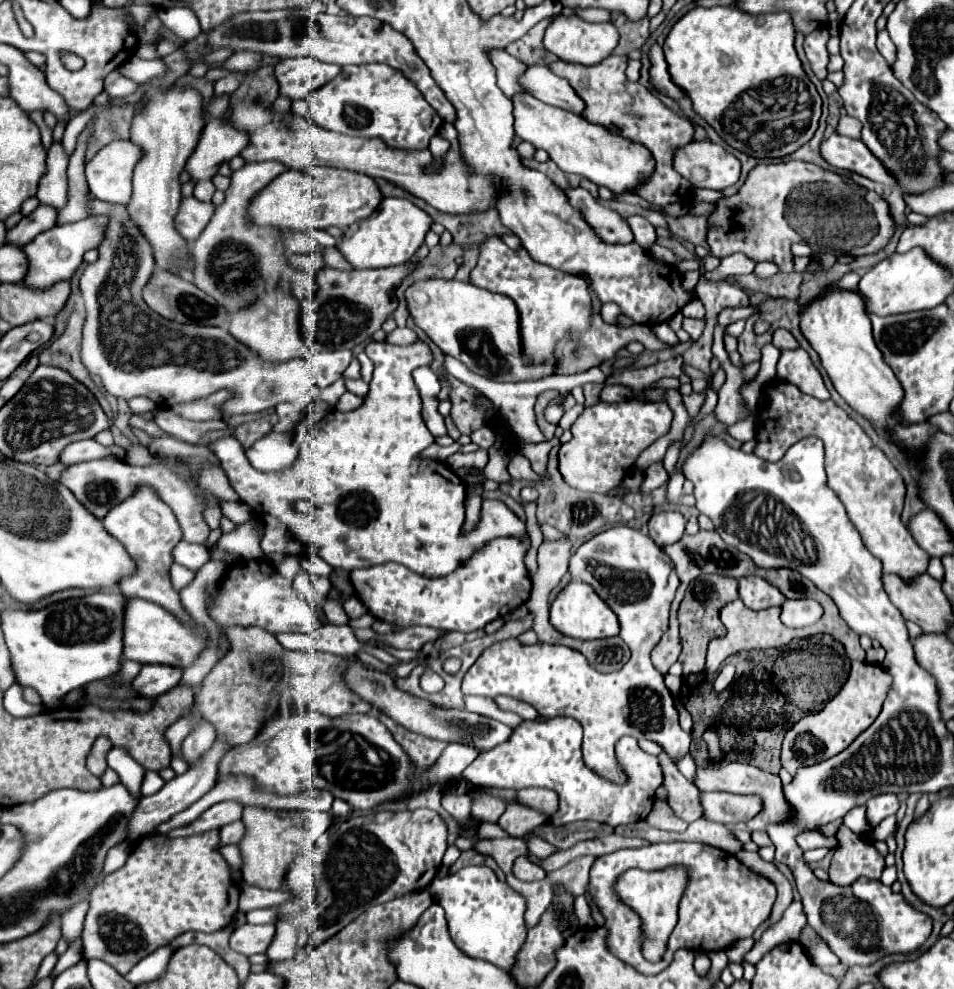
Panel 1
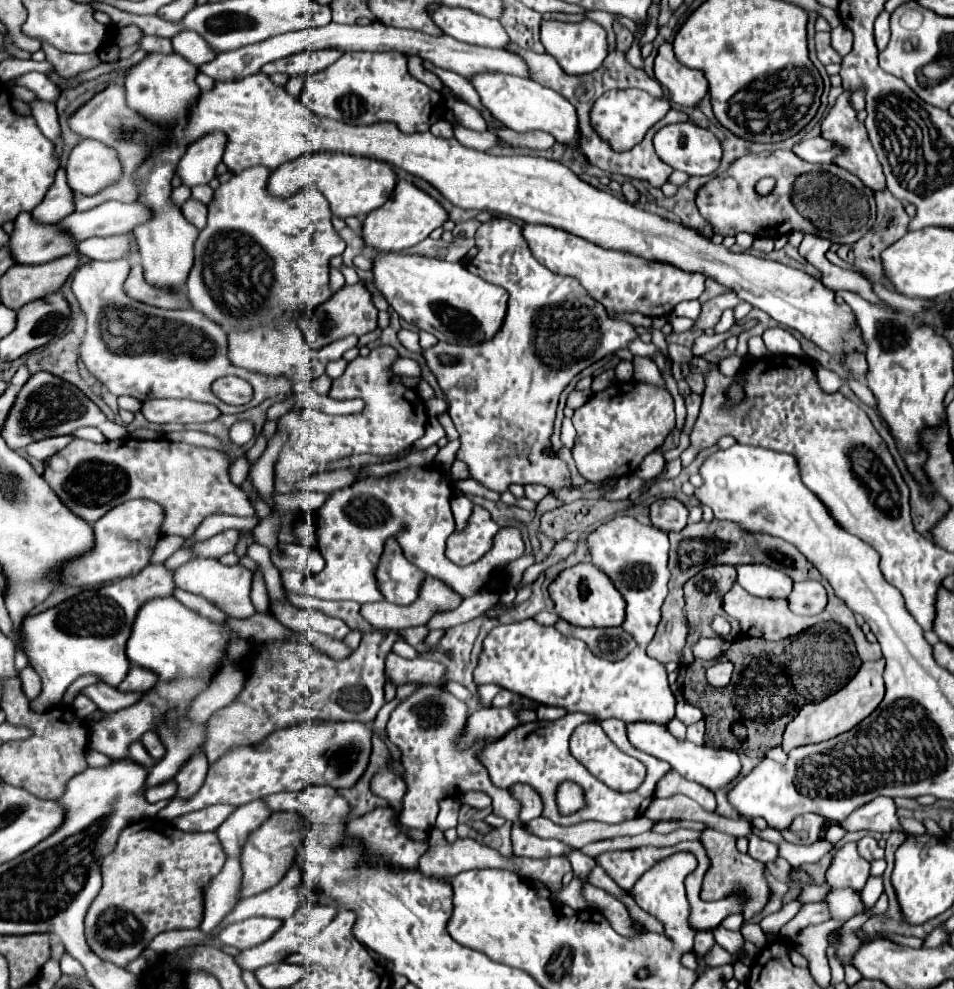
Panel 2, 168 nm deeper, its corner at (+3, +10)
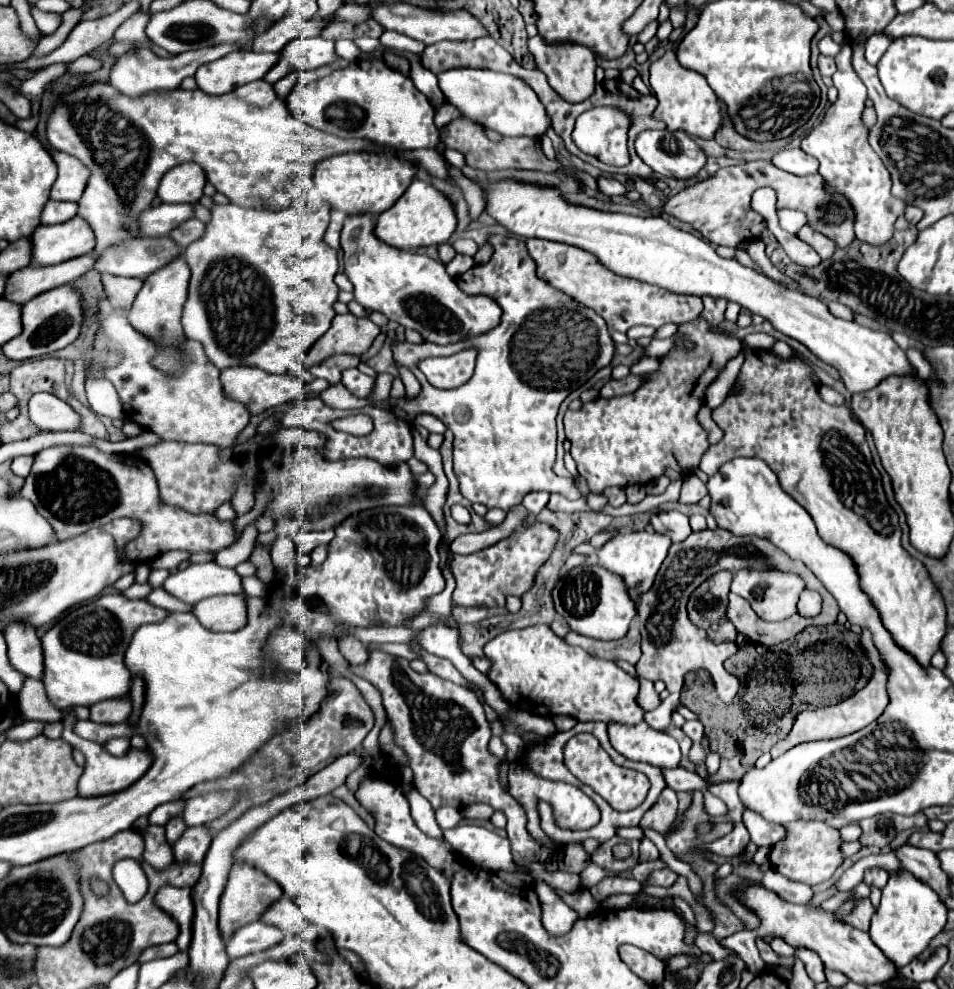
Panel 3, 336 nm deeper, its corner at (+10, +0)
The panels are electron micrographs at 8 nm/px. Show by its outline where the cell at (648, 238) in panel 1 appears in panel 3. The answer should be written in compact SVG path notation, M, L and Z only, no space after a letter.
M599 176L597 186L605 196L623 196L627 192L627 188L619 180L609 178L609 176Z

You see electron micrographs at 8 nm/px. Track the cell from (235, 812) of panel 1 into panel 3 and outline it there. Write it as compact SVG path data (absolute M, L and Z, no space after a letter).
M207 826L187 828L173 844L173 856L179 864L201 864L211 846L211 832Z

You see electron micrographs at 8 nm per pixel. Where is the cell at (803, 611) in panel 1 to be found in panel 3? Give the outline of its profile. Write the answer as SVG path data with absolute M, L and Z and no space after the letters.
M805 590L799 600L799 614L801 616L817 616L821 612L821 594L815 590Z

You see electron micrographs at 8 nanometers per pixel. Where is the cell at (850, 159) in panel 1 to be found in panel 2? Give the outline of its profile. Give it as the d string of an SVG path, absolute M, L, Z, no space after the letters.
M810 138L802 140L798 146L794 146L794 152L806 160L806 162L820 162L820 164L830 164L838 154L842 154L842 146L836 142L826 142L826 138Z

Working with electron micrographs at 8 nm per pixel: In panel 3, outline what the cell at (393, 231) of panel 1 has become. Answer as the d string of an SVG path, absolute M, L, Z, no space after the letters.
M415 180L409 190L383 214L377 218L375 234L385 240L387 244L393 244L403 250L413 250L419 246L431 246L431 244L443 244L451 238L451 234L457 228L457 214L453 202L437 188L433 188L427 182Z

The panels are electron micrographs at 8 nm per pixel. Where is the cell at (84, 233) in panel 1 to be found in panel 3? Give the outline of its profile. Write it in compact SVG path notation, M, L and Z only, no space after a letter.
M159 204L139 216L143 236L167 236L185 220L195 218L193 204Z

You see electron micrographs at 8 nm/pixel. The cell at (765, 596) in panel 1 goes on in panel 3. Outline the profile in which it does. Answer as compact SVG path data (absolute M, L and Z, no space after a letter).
M745 568L733 574L733 584L731 584L731 592L745 598L751 604L751 608L767 622L777 622L797 614L797 602L803 590L805 590L803 580L797 574L783 572L783 570L747 570Z

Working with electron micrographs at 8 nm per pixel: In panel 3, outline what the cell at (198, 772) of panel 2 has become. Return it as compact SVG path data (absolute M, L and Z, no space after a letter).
M173 818L167 826L165 826L165 830L167 830L167 842L169 844L175 844L175 840L179 840L179 836L183 836L183 832L185 832L185 822L183 822L183 818Z

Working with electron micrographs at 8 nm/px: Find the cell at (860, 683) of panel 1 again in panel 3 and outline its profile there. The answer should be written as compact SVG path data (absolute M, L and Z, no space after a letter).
M875 670L871 682L855 692L851 698L835 704L835 706L827 706L827 708L817 708L817 710L805 710L797 716L795 724L793 724L793 730L789 732L789 736L781 742L777 742L773 748L771 748L771 756L777 758L781 756L783 752L791 750L793 746L801 744L801 742L811 742L811 740L831 740L831 738L841 738L841 736L847 736L847 734L853 734L865 726L869 726L873 720L877 720L883 710L887 708L889 704L889 696L887 696L887 674Z

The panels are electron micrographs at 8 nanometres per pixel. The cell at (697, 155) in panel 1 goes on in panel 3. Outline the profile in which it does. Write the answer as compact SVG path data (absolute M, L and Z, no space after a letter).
M645 130L635 138L635 152L653 172L671 178L691 178L707 160L703 150L681 130Z

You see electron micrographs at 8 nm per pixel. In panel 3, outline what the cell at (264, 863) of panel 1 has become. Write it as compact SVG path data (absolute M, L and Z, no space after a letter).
M235 864L229 872L229 880L225 886L225 892L221 894L219 904L219 932L223 940L229 940L235 930L239 930L243 924L255 922L263 916L263 912L273 906L283 896L283 890L279 884L275 884L271 878L267 878L263 872L255 868L247 868L245 864Z

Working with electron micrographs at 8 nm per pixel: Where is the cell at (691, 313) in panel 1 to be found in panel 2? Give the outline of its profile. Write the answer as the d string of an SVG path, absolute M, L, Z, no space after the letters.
M698 300L680 302L680 304L674 308L674 314L676 314L676 316L686 316L686 318L696 320L698 314L700 314L700 302L698 302Z

